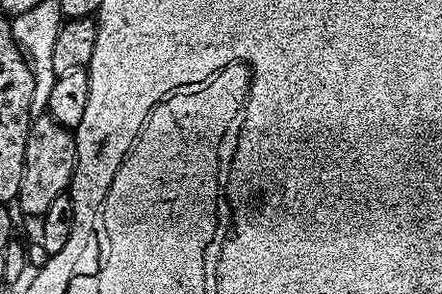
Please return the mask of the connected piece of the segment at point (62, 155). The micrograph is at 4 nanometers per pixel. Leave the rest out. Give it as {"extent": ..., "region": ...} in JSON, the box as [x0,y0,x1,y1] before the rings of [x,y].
{"extent":[16,113,77,217],"region":[[[47,113],[30,122],[25,150],[25,168],[21,178],[21,188],[16,197],[26,217],[45,215],[47,209],[51,209],[51,201],[68,192],[76,160],[77,141],[70,128],[59,125],[59,121],[55,121]]]}

